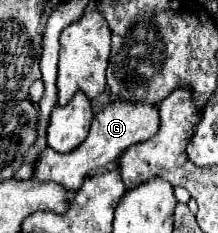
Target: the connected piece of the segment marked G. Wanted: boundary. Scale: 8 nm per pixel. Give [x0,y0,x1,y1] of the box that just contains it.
[35,100,159,192]

